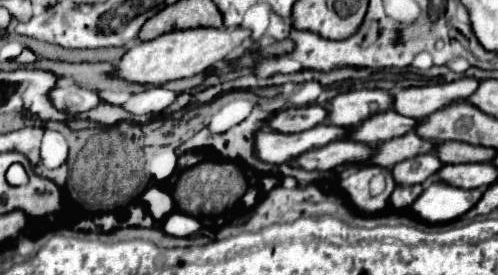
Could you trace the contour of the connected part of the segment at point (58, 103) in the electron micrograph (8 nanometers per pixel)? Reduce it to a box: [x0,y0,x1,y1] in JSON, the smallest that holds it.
[52,83,102,115]

